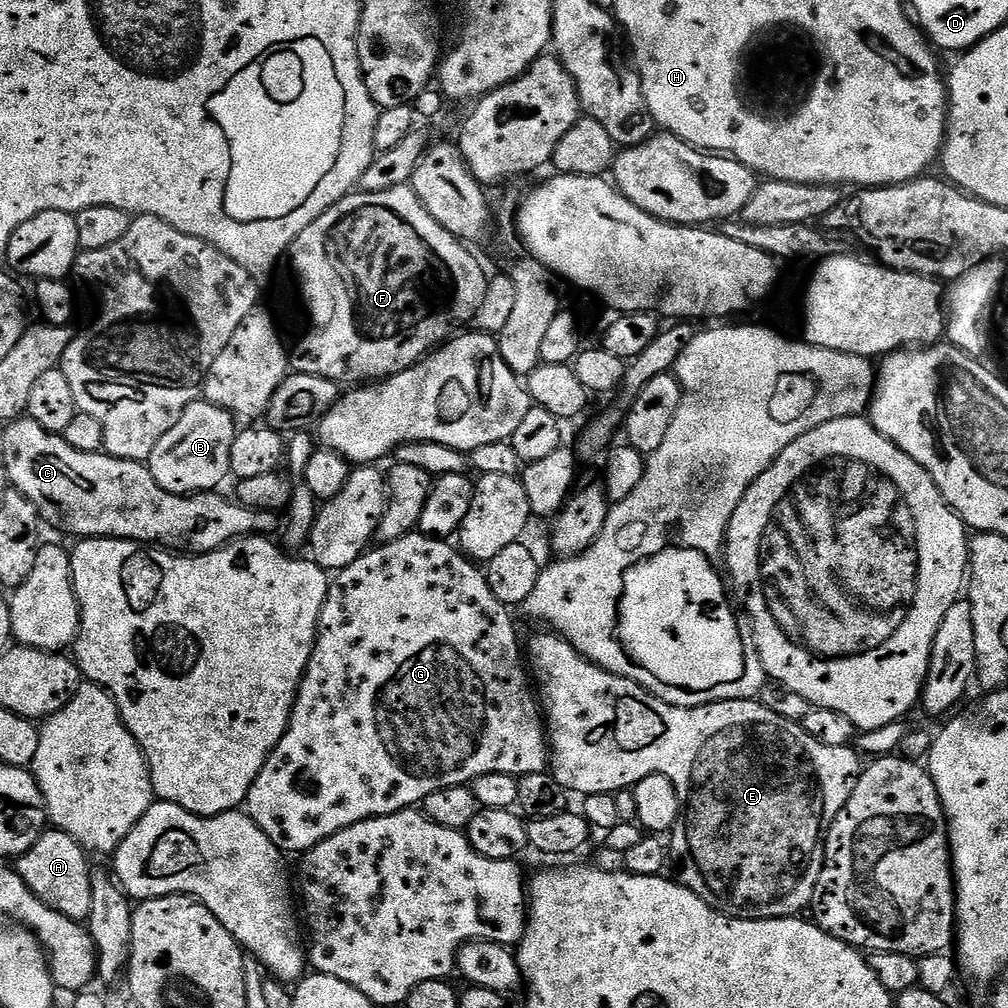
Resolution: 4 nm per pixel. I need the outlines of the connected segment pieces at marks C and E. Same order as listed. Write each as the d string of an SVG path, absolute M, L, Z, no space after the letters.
M27 418L13 420L4 432L4 460L2 467L8 472L8 483L23 496L30 498L38 506L40 519L45 525L57 528L75 538L119 538L135 540L149 546L159 546L164 550L187 550L192 554L213 552L224 545L246 536L271 537L272 531L279 529L281 517L274 512L254 510L242 506L235 498L227 500L219 496L219 491L193 492L179 496L162 490L154 482L147 463L139 460L118 460L115 456L99 452L74 450L63 435L42 430L38 422Z
M540 634L527 641L526 660L530 665L531 675L538 685L538 696L542 701L542 712L546 717L546 735L550 741L550 771L562 786L581 797L602 794L603 792L623 792L631 789L647 776L665 776L674 782L678 798L682 802L682 820L688 823L688 848L692 851L692 860L700 871L708 888L721 900L719 903L733 917L741 920L779 920L792 918L809 907L814 898L814 886L818 886L818 874L824 869L824 842L830 826L838 818L842 806L850 798L854 786L862 771L861 753L855 747L826 746L806 732L803 725L795 720L787 720L774 710L770 710L759 699L754 700L719 700L716 704L703 704L697 708L679 708L658 699L652 692L647 692L640 684L619 676L587 660L578 652L570 641L559 634Z

